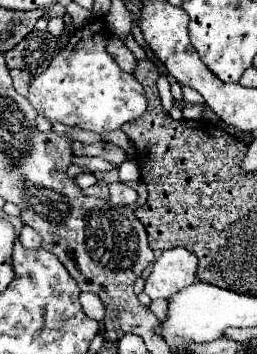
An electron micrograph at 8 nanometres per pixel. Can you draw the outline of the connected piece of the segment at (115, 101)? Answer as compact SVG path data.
M99 19L91 21L89 25L77 29L71 35L65 49L57 57L53 57L51 65L39 77L35 77L35 81L29 87L27 97L33 103L33 107L37 109L37 113L43 113L51 123L61 121L65 125L81 127L81 129L89 129L89 131L97 131L97 133L119 129L123 123L133 121L145 113L147 99L145 99L145 91L141 89L141 83L137 83L131 73L125 73L113 61L111 55L107 55L107 51L105 51L107 39L109 39L109 33L105 31L105 23Z

